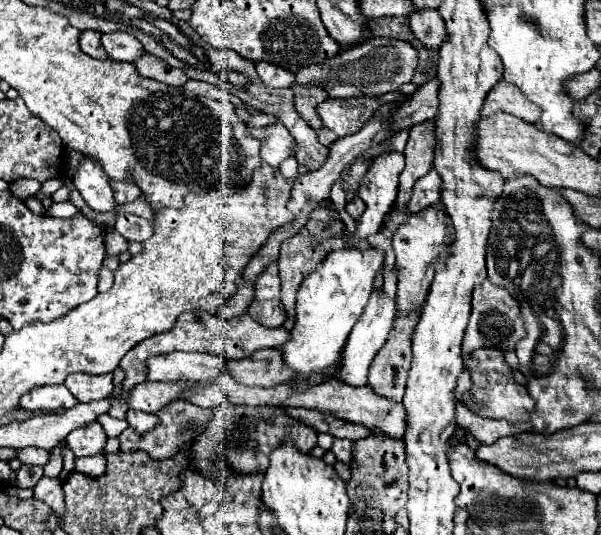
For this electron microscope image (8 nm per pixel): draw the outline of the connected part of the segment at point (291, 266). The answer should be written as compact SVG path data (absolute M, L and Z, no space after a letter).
M324 206L316 208L316 212L312 212L308 224L304 226L306 230L300 230L296 236L292 236L292 238L288 238L288 240L282 242L280 258L278 258L278 268L280 268L280 280L282 280L282 304L284 304L284 308L286 308L288 318L294 318L294 316L296 316L296 310L294 310L294 306L296 306L296 292L298 292L302 280L322 264L322 260L324 260L324 256L326 256L328 252L340 250L340 248L346 246L346 236L344 236L344 234L334 236L334 238L330 238L330 240L320 240L320 242L314 242L314 240L312 240L312 236L320 234L320 232L324 230L324 226L330 224L328 218L330 218L330 216L328 216L328 212L326 212Z

